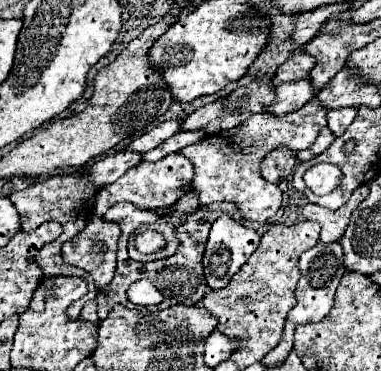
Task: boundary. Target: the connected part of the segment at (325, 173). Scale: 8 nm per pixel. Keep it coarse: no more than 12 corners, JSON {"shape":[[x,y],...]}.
{"shape":[[320,163],[304,173],[312,193],[326,195],[340,185],[342,171]]}

